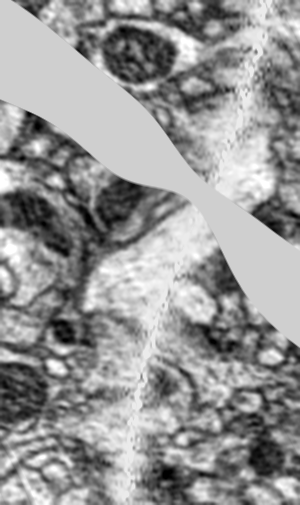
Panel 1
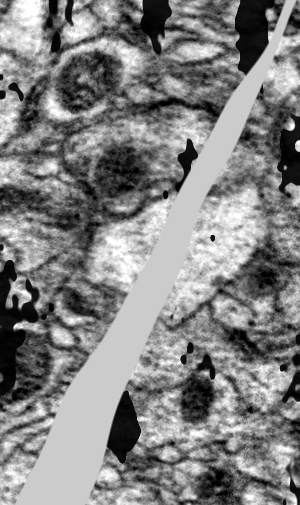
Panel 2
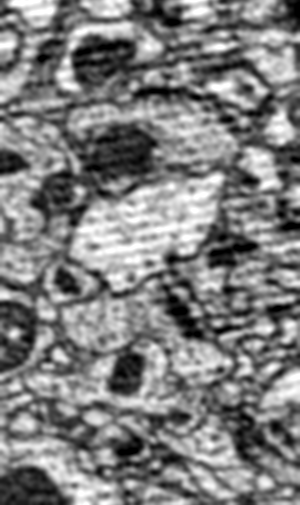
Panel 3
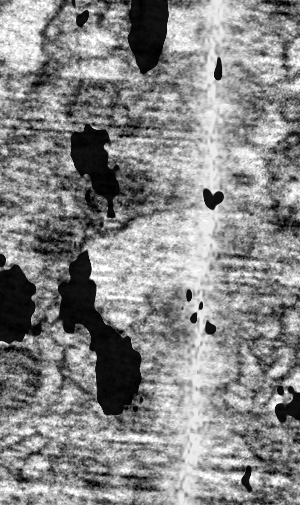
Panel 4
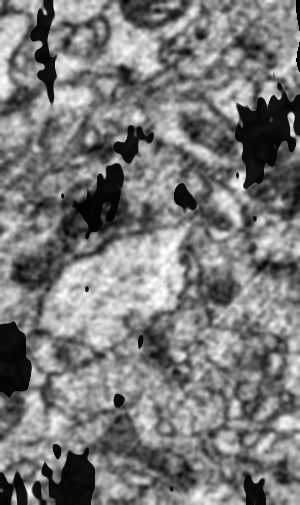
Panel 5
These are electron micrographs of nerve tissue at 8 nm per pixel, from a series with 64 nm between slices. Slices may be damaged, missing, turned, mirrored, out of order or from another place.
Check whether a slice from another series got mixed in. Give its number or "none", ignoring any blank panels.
none

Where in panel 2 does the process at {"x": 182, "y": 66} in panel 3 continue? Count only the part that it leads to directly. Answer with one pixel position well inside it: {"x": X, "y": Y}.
{"x": 172, "y": 86}

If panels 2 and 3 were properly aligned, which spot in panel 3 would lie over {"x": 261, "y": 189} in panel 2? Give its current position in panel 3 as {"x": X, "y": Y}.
{"x": 229, "y": 172}

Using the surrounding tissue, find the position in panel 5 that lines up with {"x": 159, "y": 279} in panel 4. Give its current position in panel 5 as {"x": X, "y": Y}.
{"x": 136, "y": 302}

